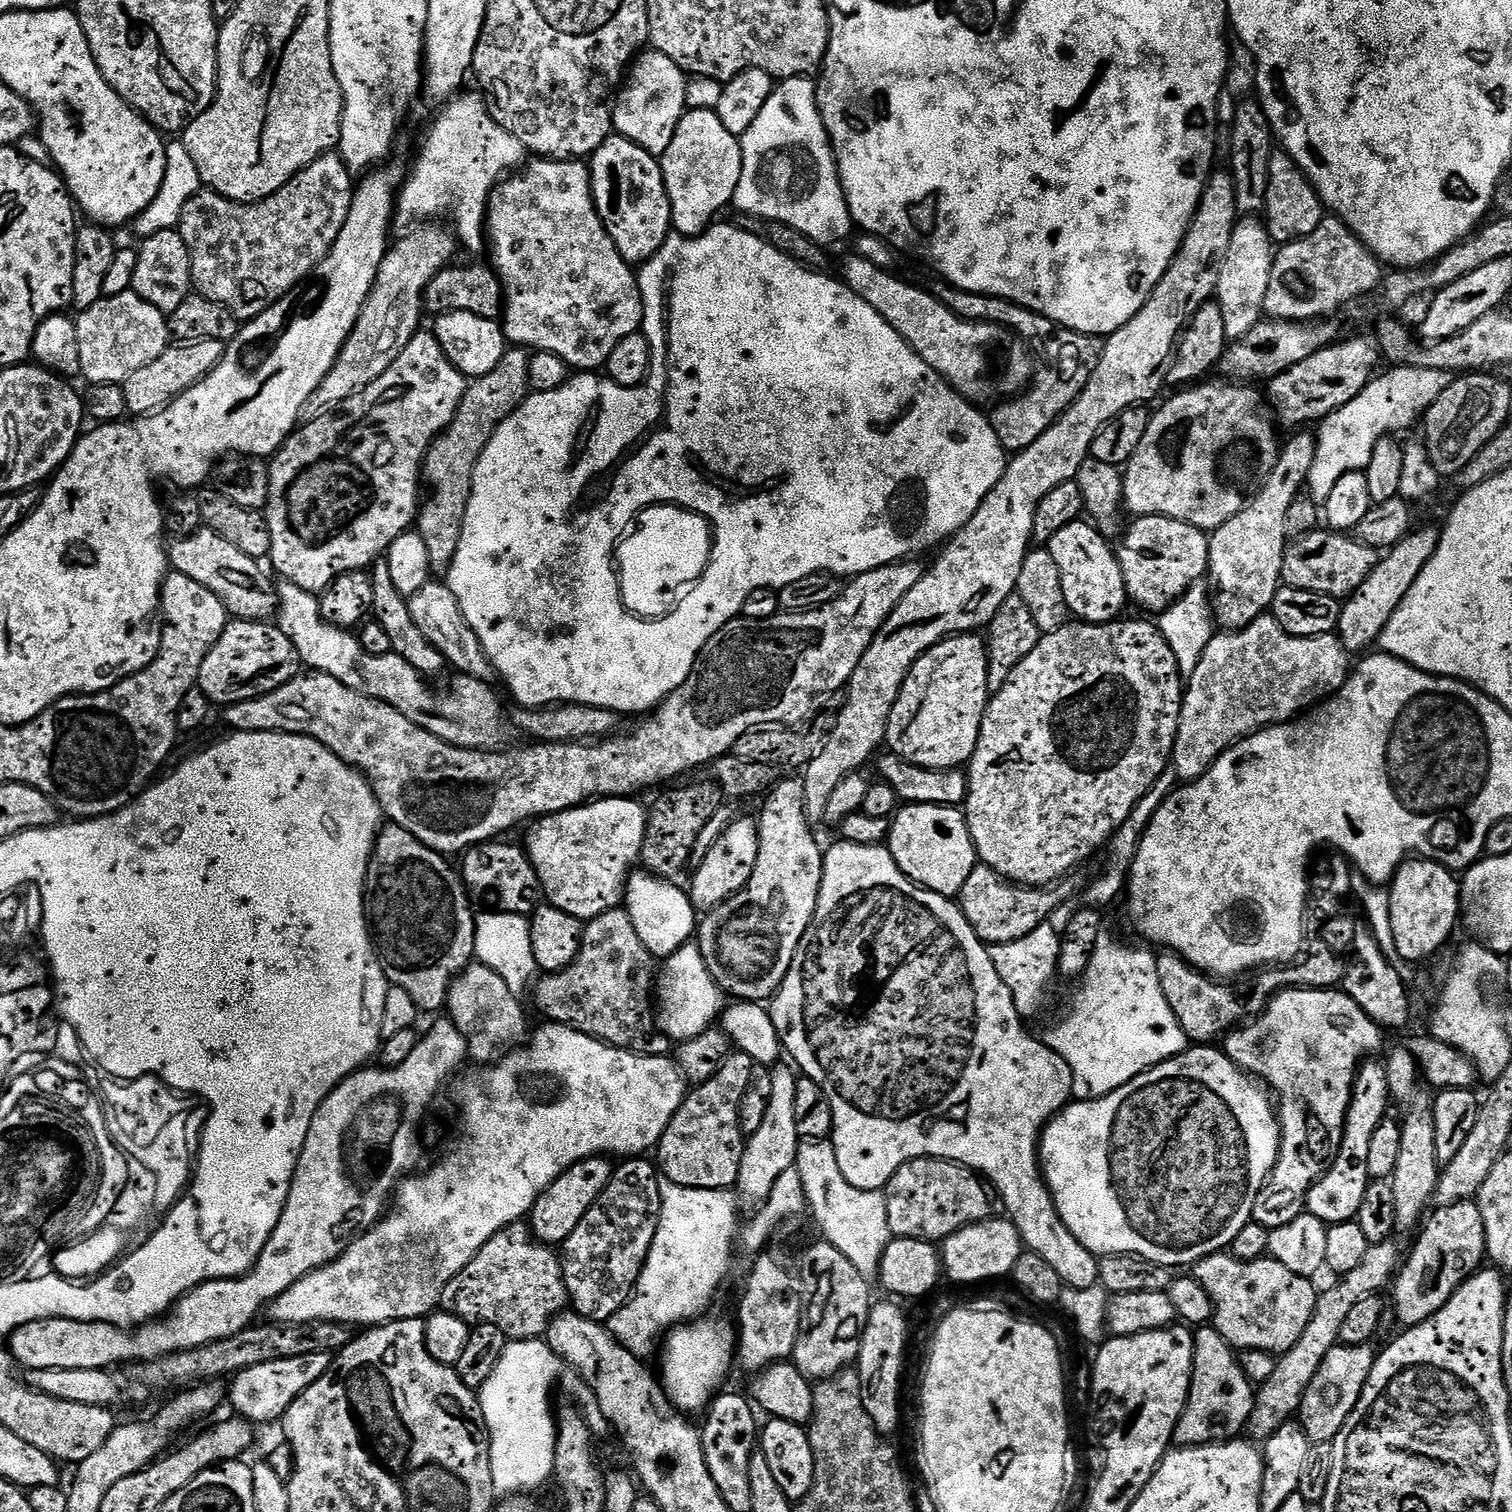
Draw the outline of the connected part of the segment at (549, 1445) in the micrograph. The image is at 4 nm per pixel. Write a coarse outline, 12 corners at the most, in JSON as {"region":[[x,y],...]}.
{"region":[[514,1340],[478,1390],[490,1466],[529,1491],[556,1456],[565,1363]]}

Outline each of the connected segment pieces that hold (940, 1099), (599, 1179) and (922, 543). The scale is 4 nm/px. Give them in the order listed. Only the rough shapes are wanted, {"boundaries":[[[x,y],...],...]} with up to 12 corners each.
{"boundaries":[[[824,852],[770,1001],[850,1186],[952,1160],[1069,1288],[1073,1099],[955,899]],[[579,1160],[536,1199],[537,1241],[563,1245],[612,1181],[613,1161]],[[717,223],[651,379],[532,392],[446,583],[521,708],[644,712],[763,588],[943,545],[991,419]]]}

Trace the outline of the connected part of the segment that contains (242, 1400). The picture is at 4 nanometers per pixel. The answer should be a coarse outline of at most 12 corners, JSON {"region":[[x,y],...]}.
{"region":[[329,1354],[262,1362],[231,1377],[232,1412],[272,1424],[328,1372]]}

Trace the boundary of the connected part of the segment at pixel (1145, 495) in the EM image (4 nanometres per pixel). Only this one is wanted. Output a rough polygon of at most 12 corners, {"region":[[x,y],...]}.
{"region":[[1251,387],[1149,415],[1124,508],[1211,534],[1278,455]]}

